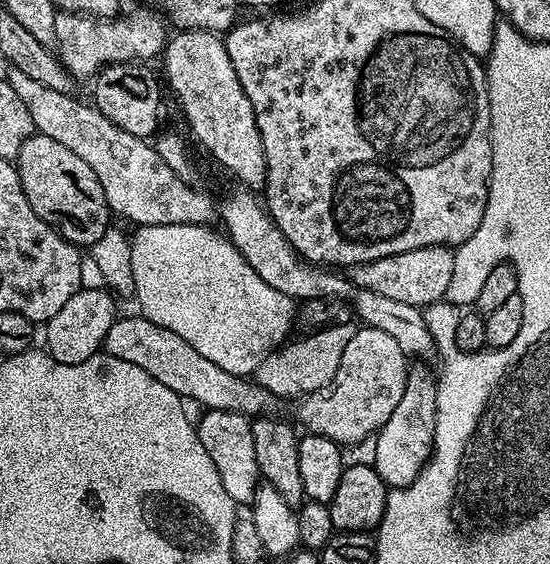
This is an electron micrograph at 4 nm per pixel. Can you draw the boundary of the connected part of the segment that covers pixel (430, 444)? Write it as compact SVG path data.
M416 366L408 369L408 385L402 402L394 408L394 414L386 418L374 439L376 441L376 472L384 479L389 489L405 488L420 476L420 471L428 463L434 447L436 429L436 386L437 381L424 368Z

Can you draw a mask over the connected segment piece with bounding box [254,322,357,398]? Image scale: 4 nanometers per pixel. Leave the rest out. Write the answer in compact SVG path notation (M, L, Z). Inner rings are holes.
M352 322L335 323L311 334L304 334L308 336L302 337L301 340L293 339L285 343L279 350L270 353L258 366L258 370L254 373L255 383L261 384L276 398L280 396L299 398L320 388L327 388L342 362L342 350L346 350L346 342L354 338L356 329L357 325Z

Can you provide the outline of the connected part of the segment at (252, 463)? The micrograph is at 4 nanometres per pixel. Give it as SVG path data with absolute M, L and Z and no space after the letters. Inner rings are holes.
M209 408L203 414L205 416L201 418L200 424L198 420L195 425L196 433L218 470L218 478L222 478L222 486L226 486L226 494L230 494L237 506L251 505L262 483L258 454L254 448L252 420L237 412L218 408Z

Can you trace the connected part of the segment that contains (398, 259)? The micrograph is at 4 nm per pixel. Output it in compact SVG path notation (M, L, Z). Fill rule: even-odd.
M435 244L429 248L406 250L402 254L390 254L386 258L354 264L347 269L347 279L357 289L382 294L393 301L406 302L409 306L425 309L429 304L443 301L448 295L450 278L454 274L455 251L451 247Z

